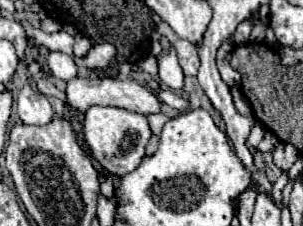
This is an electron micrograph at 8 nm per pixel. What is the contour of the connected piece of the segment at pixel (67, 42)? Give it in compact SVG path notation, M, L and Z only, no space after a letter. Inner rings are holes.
M19 21L26 30L29 38L35 40L35 46L39 48L45 48L49 52L63 52L63 54L73 54L73 36L65 30L61 32L55 32L55 34L45 34L43 30L39 28L33 28L31 24L25 21Z

